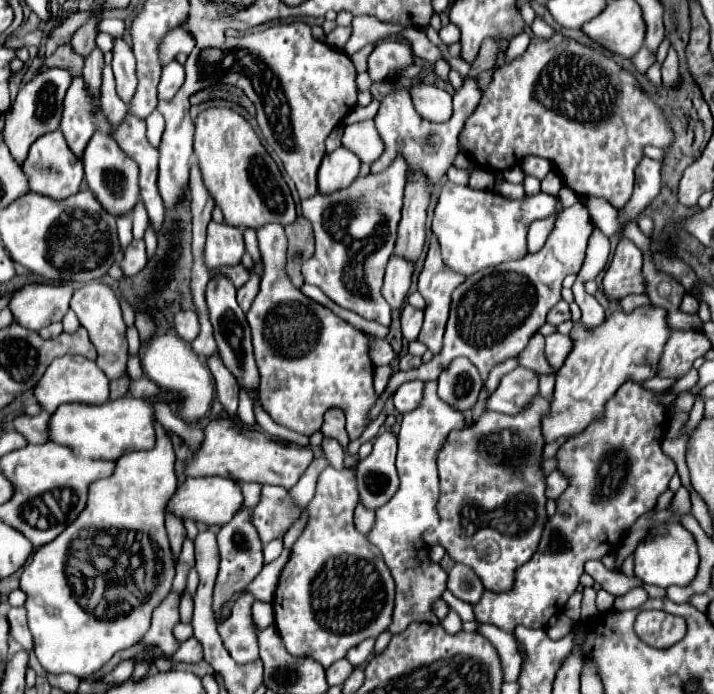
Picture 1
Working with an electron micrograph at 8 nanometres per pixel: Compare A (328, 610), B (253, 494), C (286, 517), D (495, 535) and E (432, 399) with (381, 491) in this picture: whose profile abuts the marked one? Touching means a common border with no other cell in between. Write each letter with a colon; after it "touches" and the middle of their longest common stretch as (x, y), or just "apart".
A: touches (356, 484)
B: apart
C: apart
D: apart
E: touches (397, 475)

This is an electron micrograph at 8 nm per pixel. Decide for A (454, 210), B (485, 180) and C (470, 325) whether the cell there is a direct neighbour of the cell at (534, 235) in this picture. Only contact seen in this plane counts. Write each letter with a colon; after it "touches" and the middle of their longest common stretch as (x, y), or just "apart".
A: touches (529, 226)
B: apart
C: touches (547, 237)

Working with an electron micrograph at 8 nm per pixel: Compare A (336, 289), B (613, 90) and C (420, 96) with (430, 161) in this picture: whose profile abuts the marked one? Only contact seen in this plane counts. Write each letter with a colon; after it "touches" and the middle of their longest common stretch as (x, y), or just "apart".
A: touches (391, 162)
B: touches (465, 120)
C: touches (427, 118)

